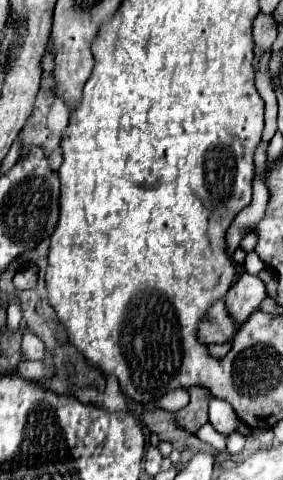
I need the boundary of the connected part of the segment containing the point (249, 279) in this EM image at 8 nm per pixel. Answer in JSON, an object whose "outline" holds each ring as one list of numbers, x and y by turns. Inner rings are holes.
{"outline":[[242,273,226,295,226,307,236,325,242,325,266,297,264,281,258,275]]}

